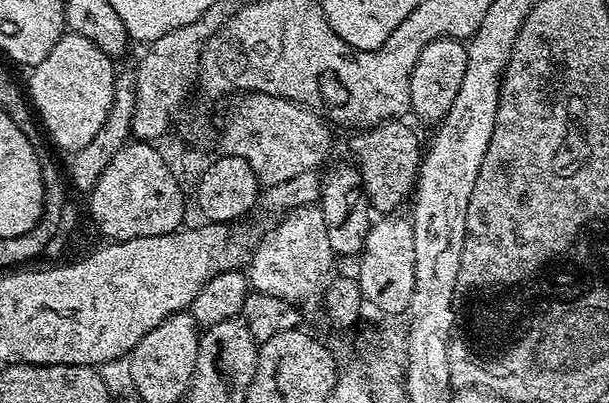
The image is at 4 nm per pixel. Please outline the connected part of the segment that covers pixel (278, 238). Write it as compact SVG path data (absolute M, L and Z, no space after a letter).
M317 205L292 208L274 231L266 233L265 240L255 247L247 263L247 278L252 290L294 305L313 303L316 299L318 302L317 271L335 259L331 240L327 237L327 215L319 208Z

